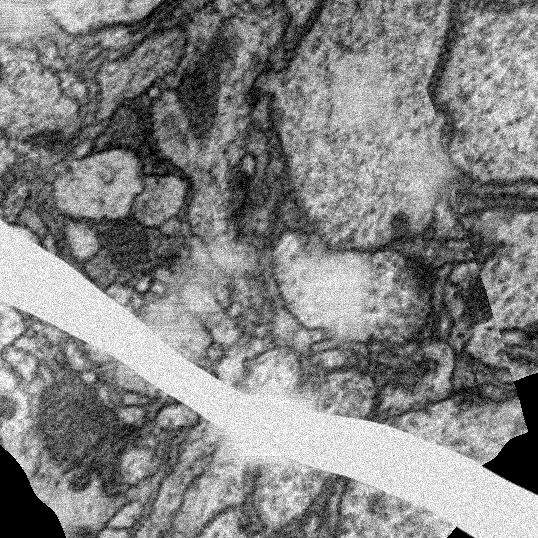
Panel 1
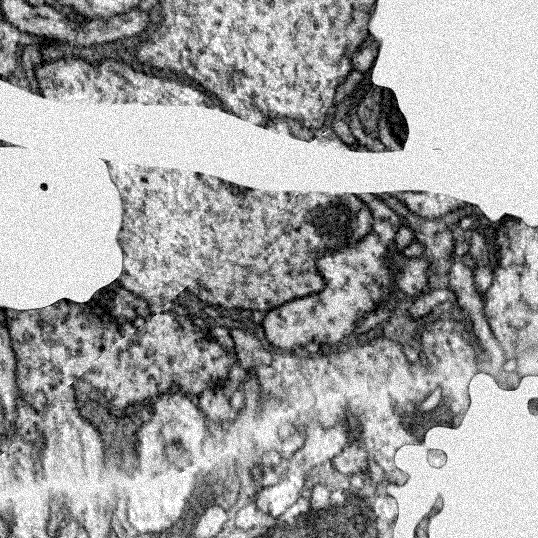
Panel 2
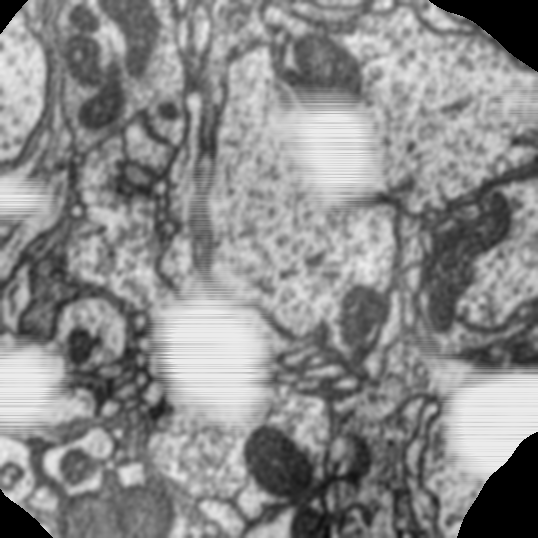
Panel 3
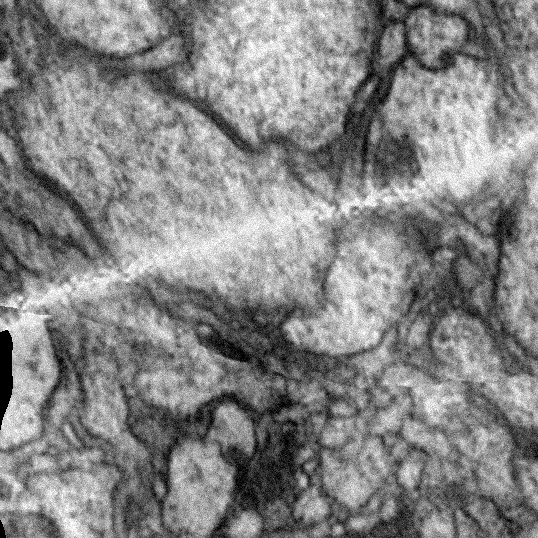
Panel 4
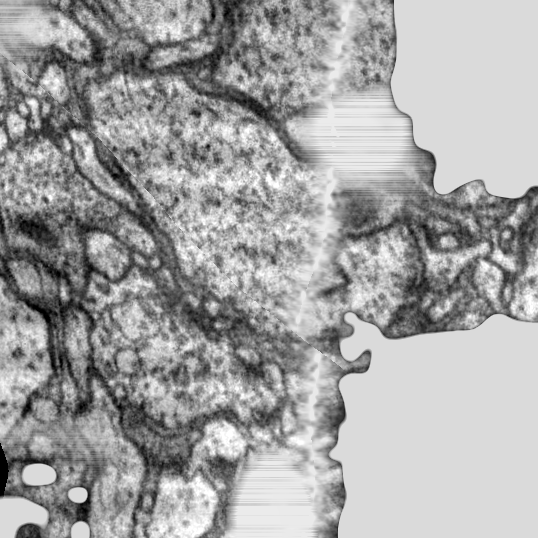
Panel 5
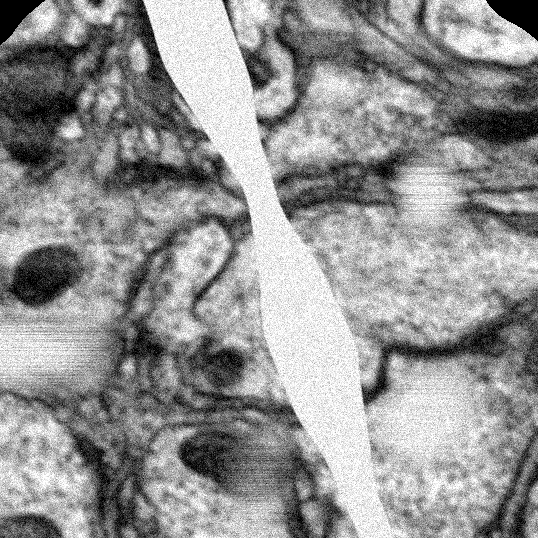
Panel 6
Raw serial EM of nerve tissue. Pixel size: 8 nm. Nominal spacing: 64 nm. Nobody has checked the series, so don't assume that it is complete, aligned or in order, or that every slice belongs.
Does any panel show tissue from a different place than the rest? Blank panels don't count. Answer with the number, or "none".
none

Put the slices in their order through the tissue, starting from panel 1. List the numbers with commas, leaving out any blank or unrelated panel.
1, 4, 5, 2, 6, 3

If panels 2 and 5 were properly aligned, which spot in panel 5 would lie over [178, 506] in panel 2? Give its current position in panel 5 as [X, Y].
[203, 525]

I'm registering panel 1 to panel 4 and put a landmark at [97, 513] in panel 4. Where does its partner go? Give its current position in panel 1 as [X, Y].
[27, 110]

